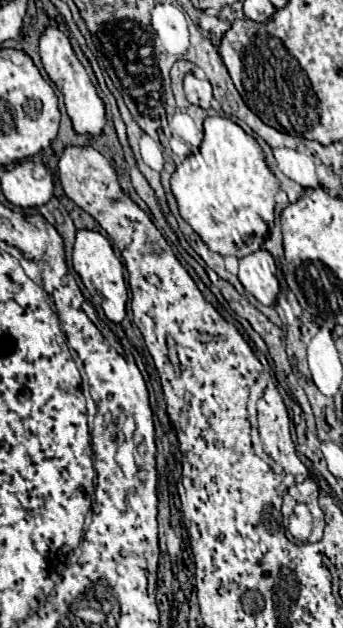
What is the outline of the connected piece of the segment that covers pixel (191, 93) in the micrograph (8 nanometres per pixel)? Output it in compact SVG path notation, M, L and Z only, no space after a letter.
M186 74L186 76L184 76L184 94L186 94L186 98L188 98L192 104L196 104L196 106L200 106L200 108L204 108L204 110L210 108L212 86L210 86L208 80L200 80L200 78L196 78L194 74Z

